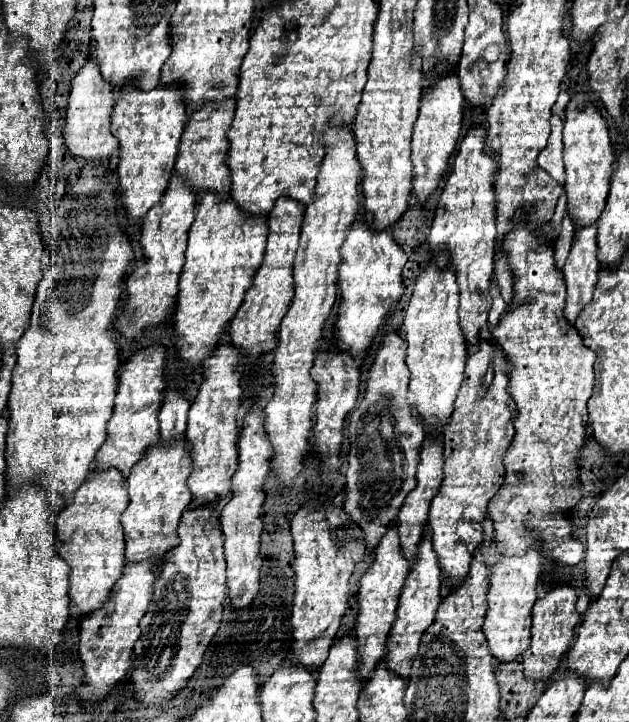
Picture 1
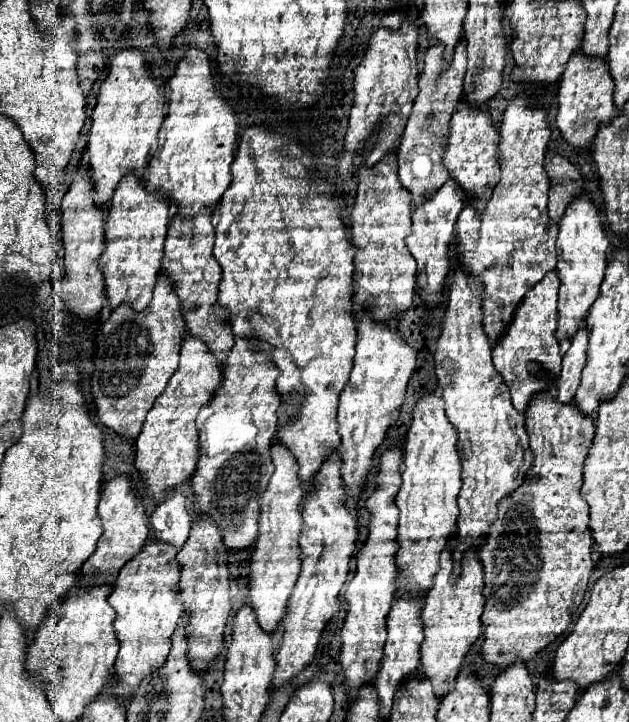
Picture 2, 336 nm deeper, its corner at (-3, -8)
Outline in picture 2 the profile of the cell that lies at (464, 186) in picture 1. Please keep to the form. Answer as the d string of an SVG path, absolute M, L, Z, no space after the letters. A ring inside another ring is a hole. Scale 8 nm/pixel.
M457 262L453 272L449 300L441 320L441 334L435 350L435 374L443 388L447 418L459 434L457 448L463 464L463 486L457 498L457 536L465 538L469 546L453 548L455 558L459 558L467 548L481 546L483 536L489 532L489 524L497 516L497 502L523 482L523 476L533 462L523 414L513 408L509 388L493 366L491 342L483 330L483 284L463 270L461 262Z

